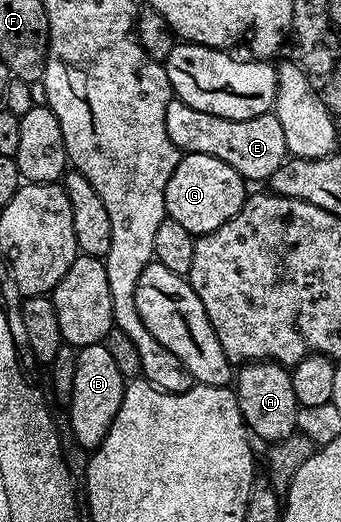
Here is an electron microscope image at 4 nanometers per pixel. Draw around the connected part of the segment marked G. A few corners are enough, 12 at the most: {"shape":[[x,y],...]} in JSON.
{"shape":[[210,154],[181,155],[166,216],[194,238],[230,222],[246,181]]}

